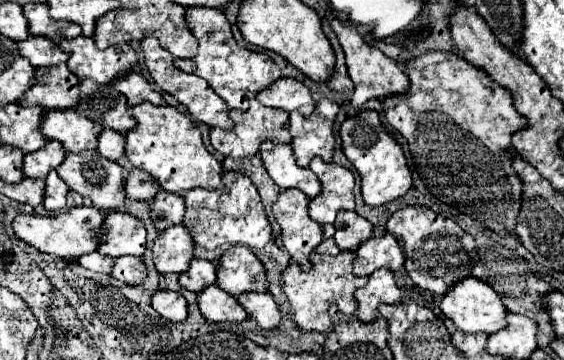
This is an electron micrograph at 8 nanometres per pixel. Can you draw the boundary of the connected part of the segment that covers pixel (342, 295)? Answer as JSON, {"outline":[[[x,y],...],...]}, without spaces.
{"outline":[[[339,252],[337,256],[327,256],[327,254],[313,254],[311,256],[311,270],[309,272],[301,272],[301,268],[297,264],[289,264],[283,274],[283,292],[289,300],[289,314],[291,320],[295,324],[295,328],[299,328],[301,332],[323,332],[327,334],[333,324],[331,318],[327,314],[331,304],[337,304],[339,312],[343,314],[353,314],[357,310],[357,304],[353,302],[353,294],[357,288],[365,286],[369,278],[357,278],[353,274],[353,252]]]}

